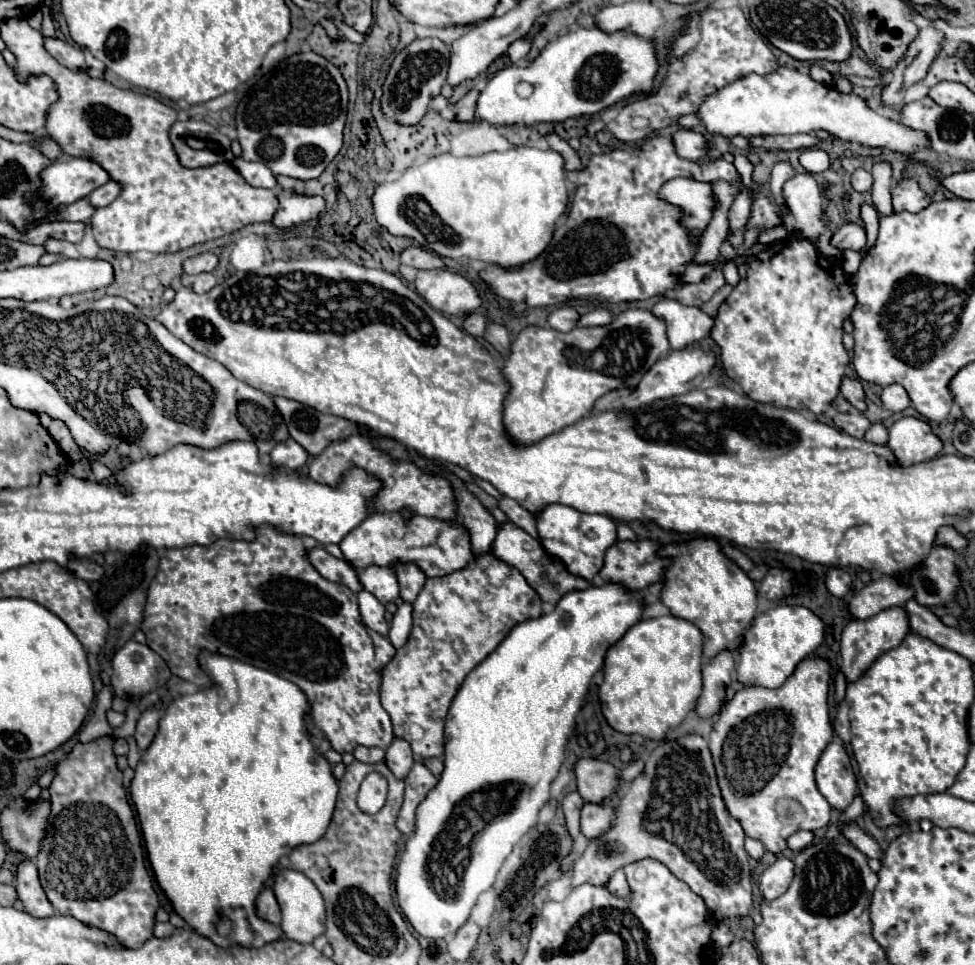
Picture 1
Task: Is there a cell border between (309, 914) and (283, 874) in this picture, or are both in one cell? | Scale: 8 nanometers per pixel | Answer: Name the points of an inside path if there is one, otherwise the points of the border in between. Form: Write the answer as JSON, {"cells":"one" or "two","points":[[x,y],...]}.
{"cells":"one","points":[[310,892]]}

